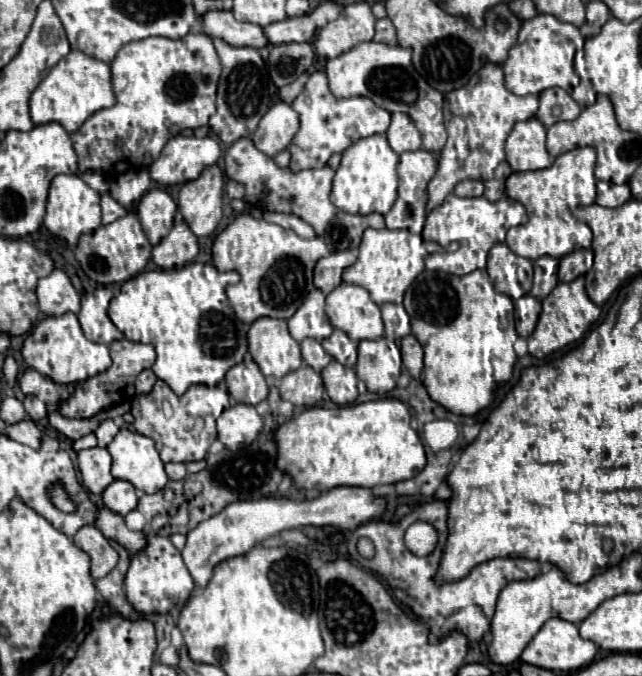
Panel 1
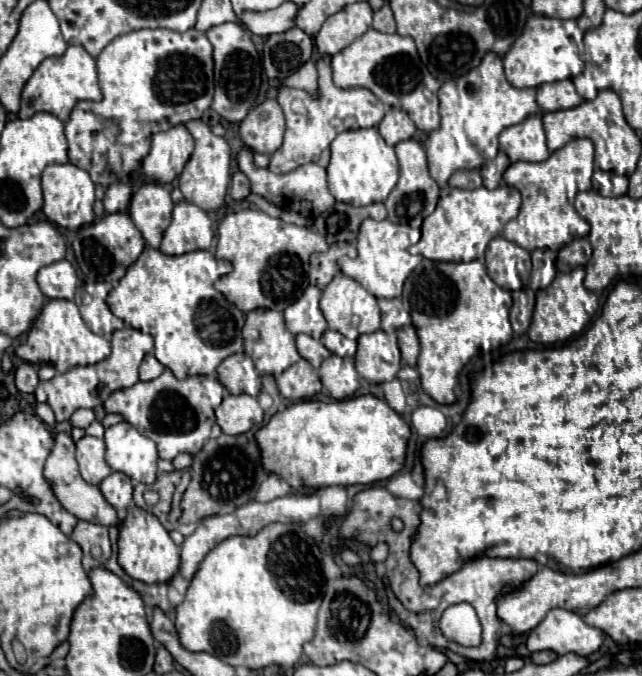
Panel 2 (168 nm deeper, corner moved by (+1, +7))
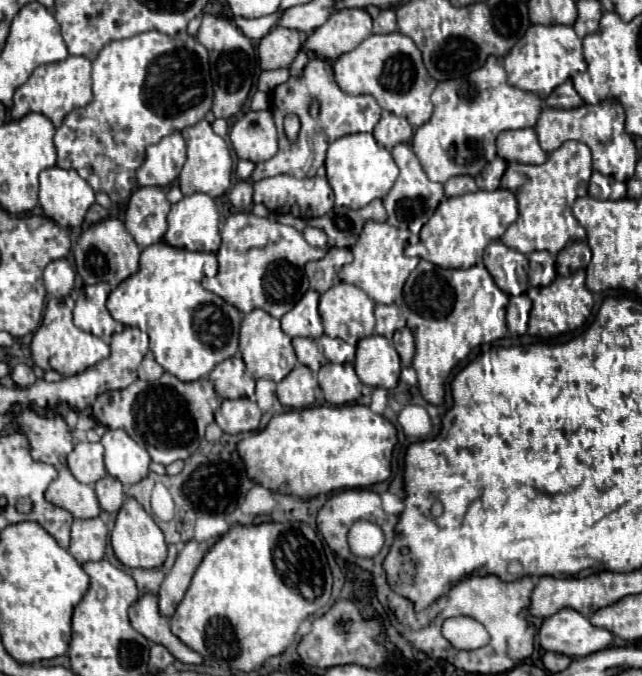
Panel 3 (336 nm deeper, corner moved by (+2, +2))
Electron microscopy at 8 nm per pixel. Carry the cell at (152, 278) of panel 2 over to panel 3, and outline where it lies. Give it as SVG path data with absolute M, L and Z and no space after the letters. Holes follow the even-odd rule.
M161 241L143 249L139 271L111 291L107 309L115 321L138 327L149 335L155 361L167 373L181 381L197 381L239 349L241 313L201 285L205 277L217 273L215 253L175 249Z

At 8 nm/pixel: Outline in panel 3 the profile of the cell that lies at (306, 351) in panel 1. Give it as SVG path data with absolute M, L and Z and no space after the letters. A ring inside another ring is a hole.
M295 337L293 339L293 347L297 353L299 363L307 365L313 373L317 373L321 369L321 365L325 363L325 357L317 345L315 339L305 339L305 337Z

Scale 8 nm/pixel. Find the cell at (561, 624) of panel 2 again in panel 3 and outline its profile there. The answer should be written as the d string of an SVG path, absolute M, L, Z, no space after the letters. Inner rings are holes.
M561 609L555 615L547 617L539 629L539 645L545 651L553 651L553 653L563 653L567 657L585 657L591 655L595 651L601 651L605 647L609 647L613 641L613 635L607 629L599 629L593 627L589 623L587 617L583 617L581 613L573 611L573 609Z

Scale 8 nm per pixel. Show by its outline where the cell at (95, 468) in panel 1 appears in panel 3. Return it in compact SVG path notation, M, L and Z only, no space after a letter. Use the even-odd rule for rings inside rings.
M79 441L69 453L67 463L69 463L73 477L81 483L95 485L99 479L107 475L107 469L103 465L103 445L101 443Z

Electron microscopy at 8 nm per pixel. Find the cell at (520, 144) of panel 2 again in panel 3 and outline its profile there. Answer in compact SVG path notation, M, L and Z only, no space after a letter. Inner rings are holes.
M535 129L503 131L497 137L497 155L509 163L531 163L541 165L547 161L547 153L541 149Z

